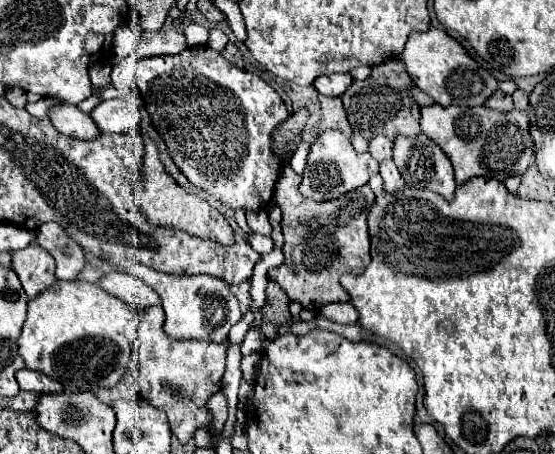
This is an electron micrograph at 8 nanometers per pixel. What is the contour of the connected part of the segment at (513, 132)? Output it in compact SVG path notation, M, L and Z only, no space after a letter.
M425 106L421 110L421 130L445 150L449 156L455 182L463 184L469 178L485 176L505 182L509 176L525 174L535 160L533 138L529 132L529 118L523 110L497 112L487 106Z

